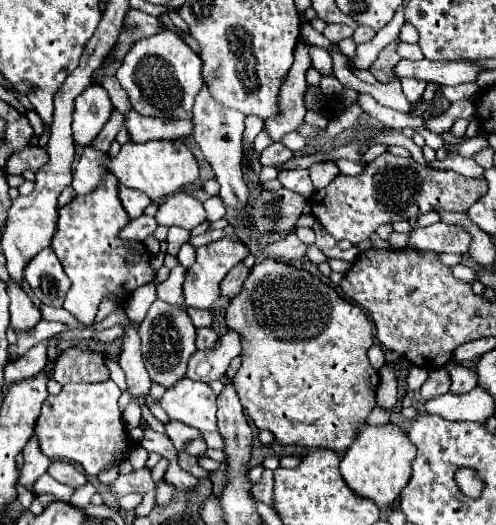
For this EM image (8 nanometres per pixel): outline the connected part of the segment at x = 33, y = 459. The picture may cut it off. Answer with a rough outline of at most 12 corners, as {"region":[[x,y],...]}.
{"region":[[36,436],[24,448],[18,484],[34,494],[34,482],[48,470],[36,444]]}

